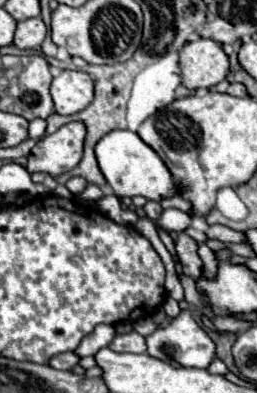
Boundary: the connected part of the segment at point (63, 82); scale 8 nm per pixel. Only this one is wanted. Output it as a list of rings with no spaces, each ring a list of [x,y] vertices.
[[[62,71],[54,77],[50,91],[56,113],[72,115],[86,109],[94,99],[94,81],[84,71]]]

